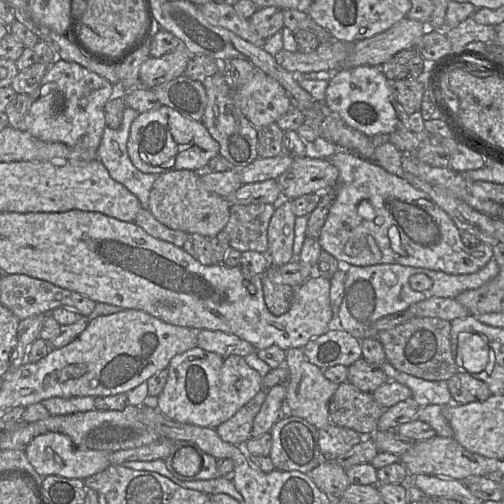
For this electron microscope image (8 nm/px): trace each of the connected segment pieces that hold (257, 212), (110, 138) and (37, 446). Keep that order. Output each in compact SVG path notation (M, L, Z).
M273 204L231 205L229 220L216 237L227 242L230 248L240 252L256 251L267 255L268 226L274 210Z
M125 107L120 127L105 127L97 158L113 180L122 184L138 198L143 207L148 208L150 191L157 175L140 172L132 164L127 151L130 127L138 115L134 109Z
M60 433L39 435L31 440L24 451L27 460L40 477L61 476L68 479L85 480L111 465L111 452L78 449L68 436Z

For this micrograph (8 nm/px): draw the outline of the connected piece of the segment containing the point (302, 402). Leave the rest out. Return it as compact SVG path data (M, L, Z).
M292 348L286 351L285 365L289 371L287 381L287 394L282 407L282 417L295 416L312 424L317 430L329 425L328 404L331 397L339 387L339 384L328 380L323 371L310 363L302 349Z

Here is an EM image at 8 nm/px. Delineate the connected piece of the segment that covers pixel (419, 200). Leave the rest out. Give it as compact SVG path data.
M338 151L328 160L338 169L339 177L331 187L335 197L321 228L318 242L321 250L328 252L342 265L365 267L400 264L461 275L479 271L492 258L493 249L486 243L480 242L473 248L465 246L458 227L447 213L439 208L428 194L414 188L406 180L351 152Z

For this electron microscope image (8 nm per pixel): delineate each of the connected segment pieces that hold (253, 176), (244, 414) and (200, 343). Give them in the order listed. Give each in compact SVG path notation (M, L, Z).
M280 154L271 158L257 157L248 166L239 169L242 185L277 179L293 163L295 158Z
M261 390L247 405L232 418L220 424L216 432L229 444L243 446L251 439L253 422L267 397L267 390Z
M201 329L197 332L197 346L222 357L236 355L244 358L256 352L249 342L236 335L207 329Z

